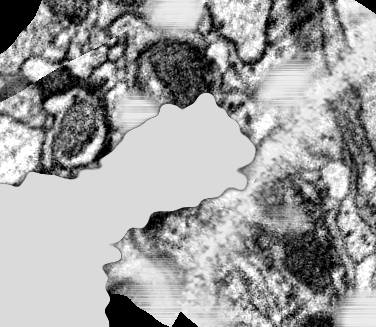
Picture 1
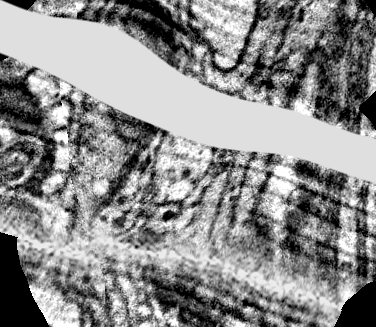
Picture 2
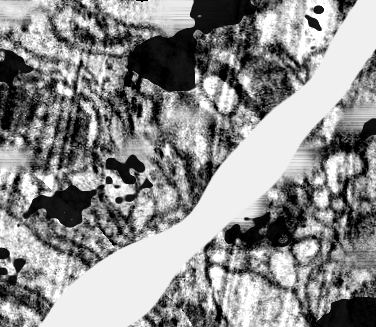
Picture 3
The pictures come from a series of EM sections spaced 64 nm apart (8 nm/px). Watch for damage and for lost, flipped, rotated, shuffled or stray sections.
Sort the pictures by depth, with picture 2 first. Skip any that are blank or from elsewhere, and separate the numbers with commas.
2, 1, 3

